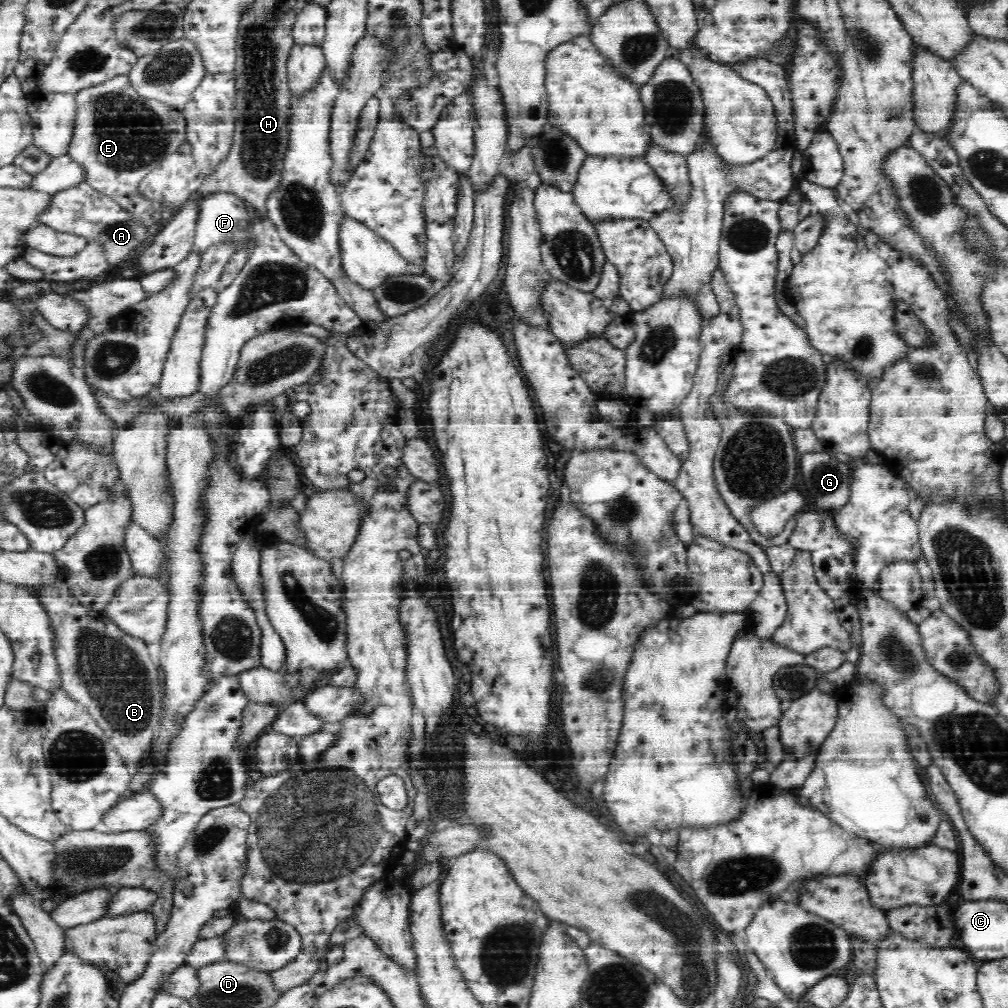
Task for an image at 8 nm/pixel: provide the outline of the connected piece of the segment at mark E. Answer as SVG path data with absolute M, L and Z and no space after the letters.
M124 74L83 89L77 95L77 104L74 137L67 153L86 167L84 180L94 190L134 213L144 225L152 225L152 214L162 211L164 205L144 197L139 192L140 182L161 159L187 141L183 111L141 96Z

